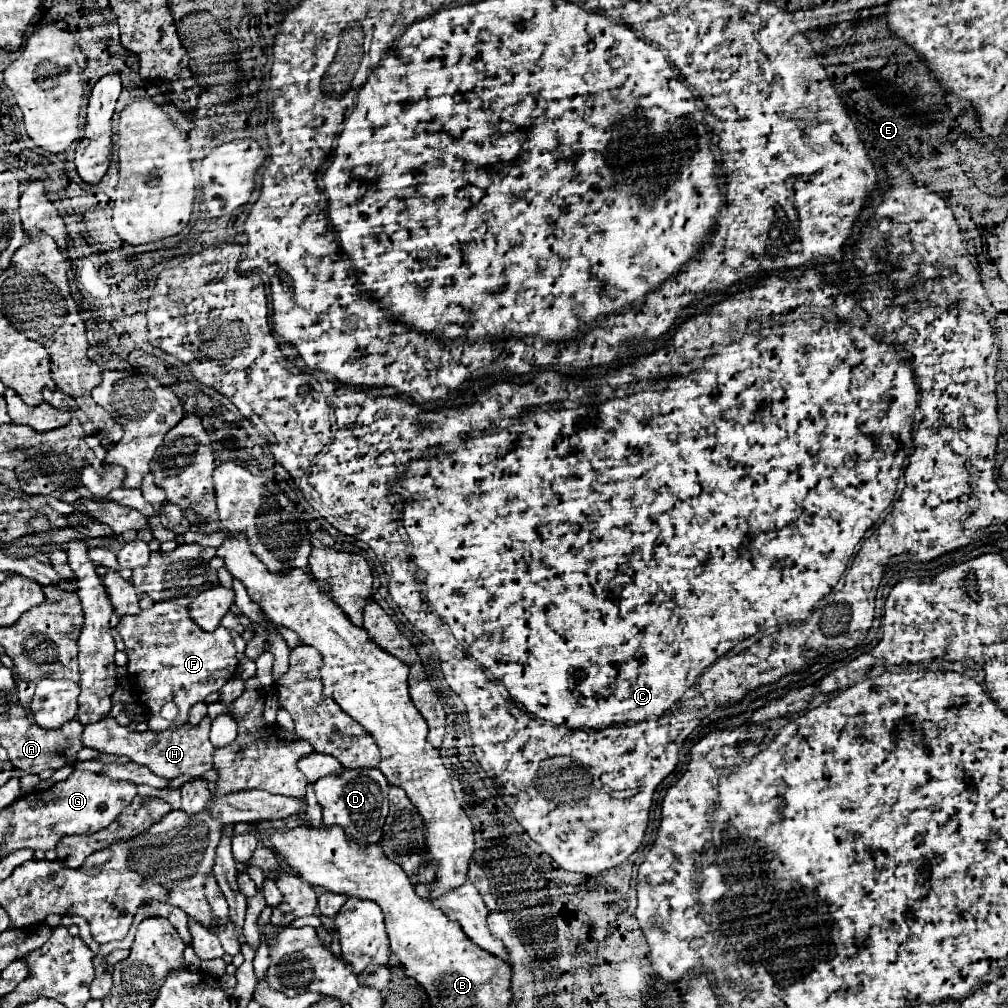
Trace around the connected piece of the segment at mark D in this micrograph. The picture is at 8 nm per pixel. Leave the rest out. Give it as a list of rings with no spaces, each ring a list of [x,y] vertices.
[[[346,769],[340,775],[326,775],[314,783],[316,799],[322,807],[324,825],[340,825],[346,835],[360,845],[378,843],[382,827],[388,815],[388,789],[390,783],[384,779],[380,769]]]

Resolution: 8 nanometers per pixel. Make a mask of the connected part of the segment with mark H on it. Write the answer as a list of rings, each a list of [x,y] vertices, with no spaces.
[[[206,715],[198,725],[186,723],[184,727],[174,727],[170,731],[152,732],[150,730],[144,733],[130,731],[122,725],[118,725],[112,717],[106,717],[98,723],[84,725],[82,733],[82,743],[86,747],[98,749],[102,753],[116,753],[116,755],[126,755],[130,761],[140,763],[154,771],[160,777],[166,779],[176,779],[180,775],[190,775],[190,777],[200,777],[208,769],[212,769],[212,753],[214,747],[208,739],[208,727],[212,719]]]

